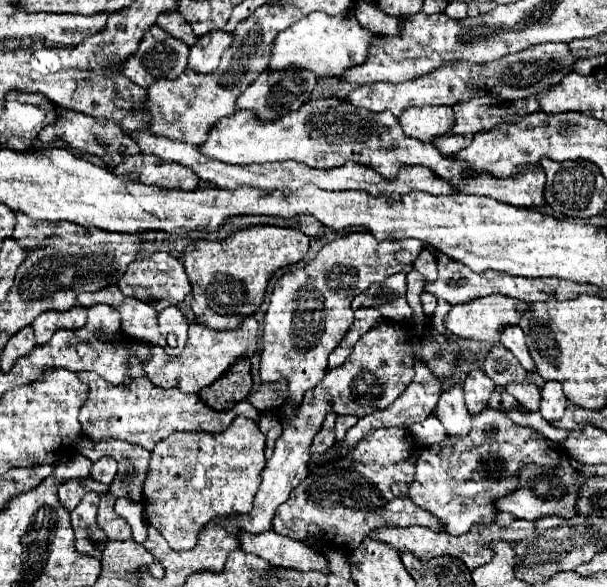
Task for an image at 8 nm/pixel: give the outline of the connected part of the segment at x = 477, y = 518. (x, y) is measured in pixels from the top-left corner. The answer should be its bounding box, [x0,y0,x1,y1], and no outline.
[409,410,555,536]

